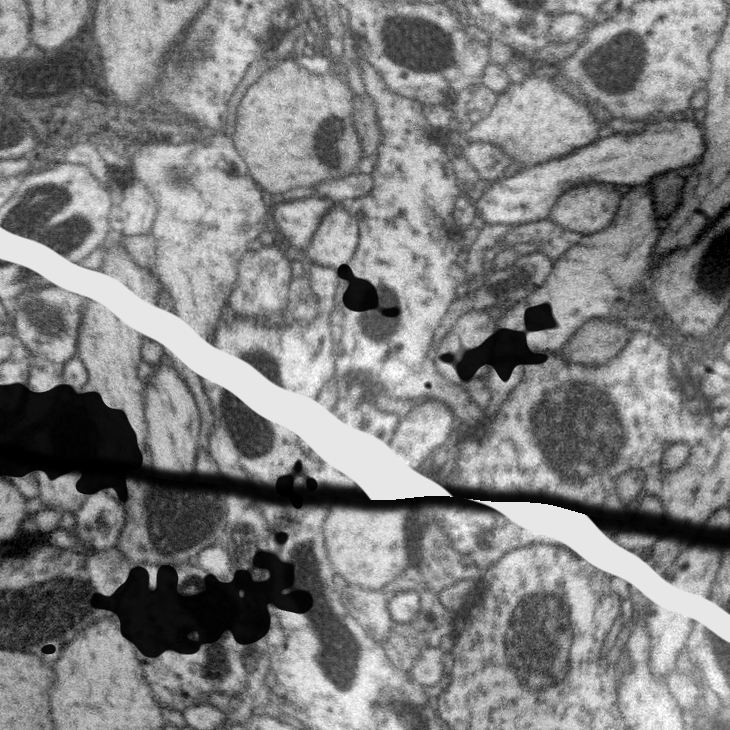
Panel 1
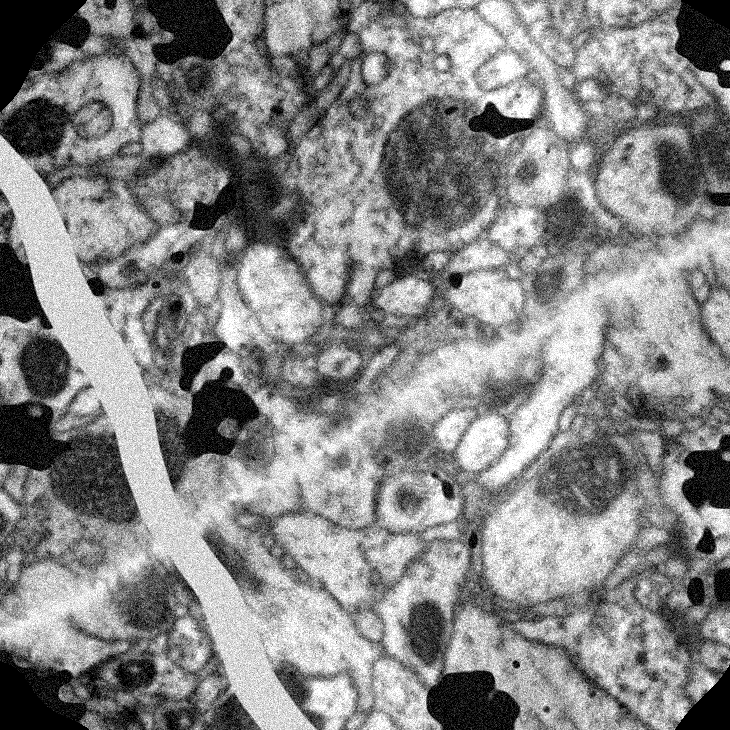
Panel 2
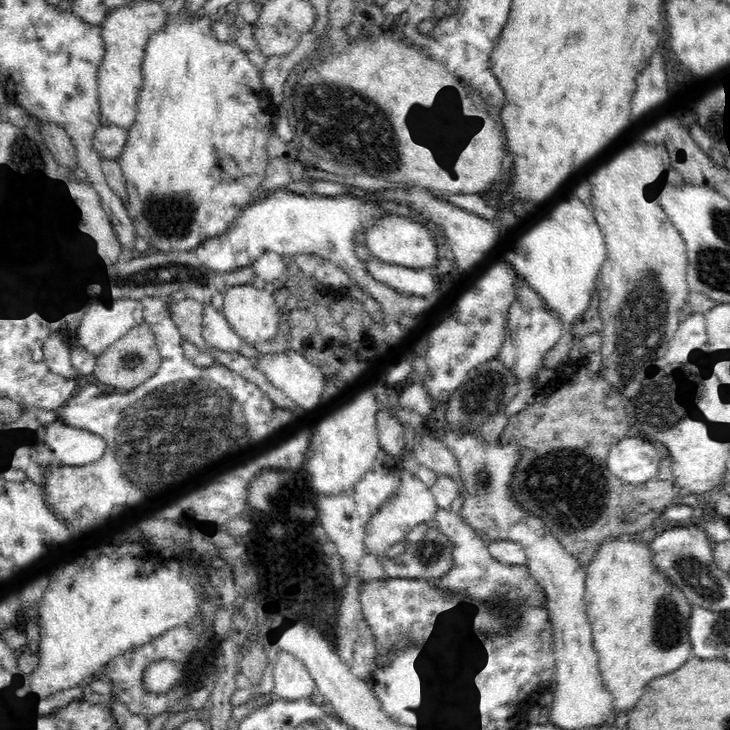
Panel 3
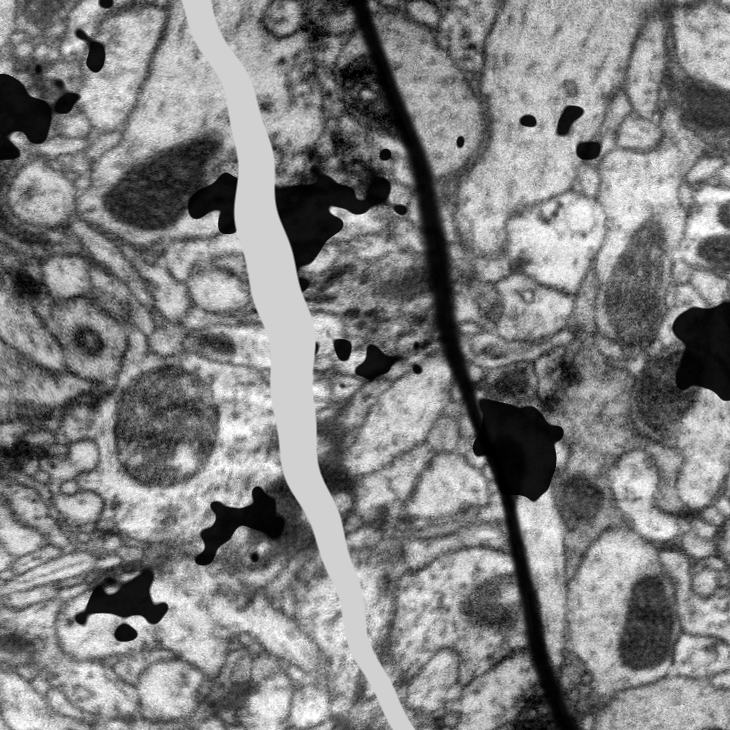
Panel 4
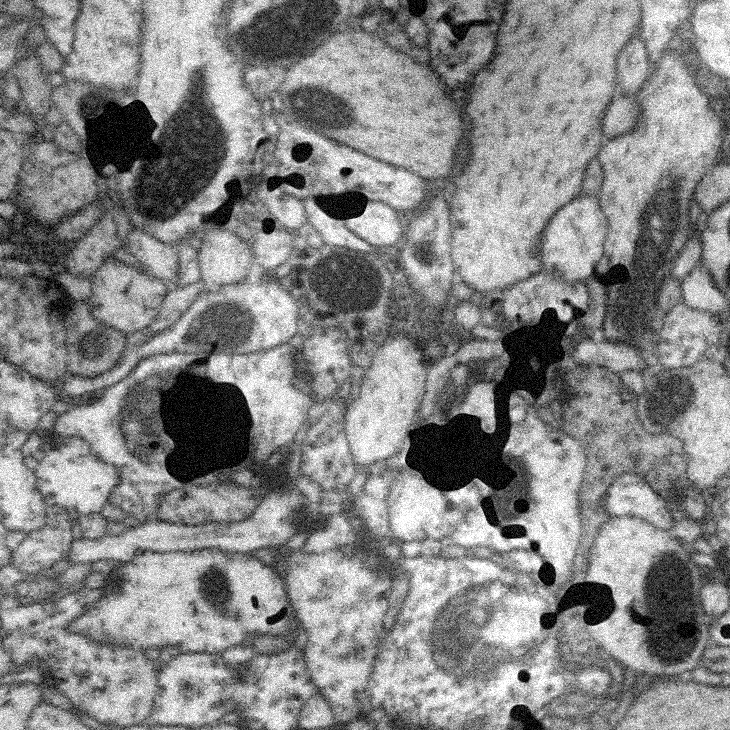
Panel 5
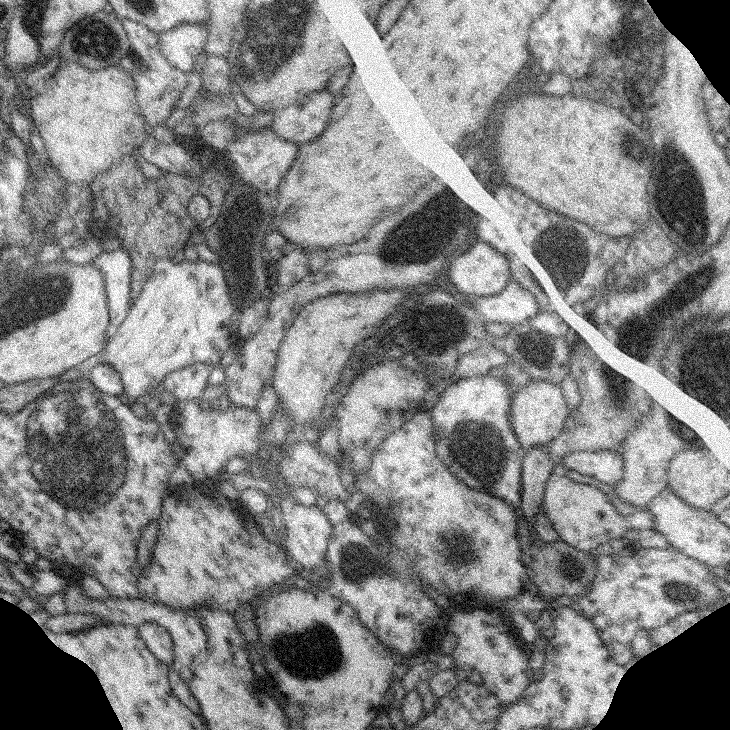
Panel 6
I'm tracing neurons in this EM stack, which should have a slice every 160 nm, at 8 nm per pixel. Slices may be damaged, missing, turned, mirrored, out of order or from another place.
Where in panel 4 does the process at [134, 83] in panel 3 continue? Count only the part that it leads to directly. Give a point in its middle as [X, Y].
[119, 55]

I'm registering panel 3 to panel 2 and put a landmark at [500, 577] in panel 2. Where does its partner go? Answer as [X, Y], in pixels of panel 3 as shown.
[497, 158]

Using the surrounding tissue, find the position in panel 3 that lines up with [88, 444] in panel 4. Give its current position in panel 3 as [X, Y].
[88, 436]

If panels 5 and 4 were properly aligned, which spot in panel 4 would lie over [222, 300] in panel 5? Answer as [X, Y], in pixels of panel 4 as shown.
[208, 317]

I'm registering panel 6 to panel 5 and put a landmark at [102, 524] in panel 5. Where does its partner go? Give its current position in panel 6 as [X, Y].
[433, 678]

